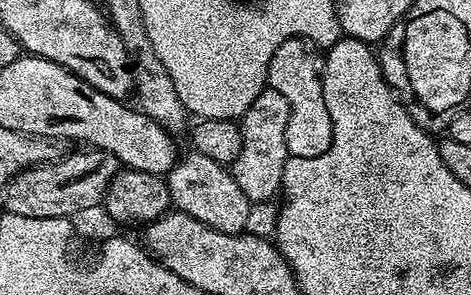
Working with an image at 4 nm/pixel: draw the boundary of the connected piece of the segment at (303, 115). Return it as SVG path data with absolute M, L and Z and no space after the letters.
M304 38L284 40L271 55L266 84L283 95L289 103L289 123L285 129L285 141L290 156L295 158L319 158L329 151L334 141L334 125L322 95L322 71L324 58Z

